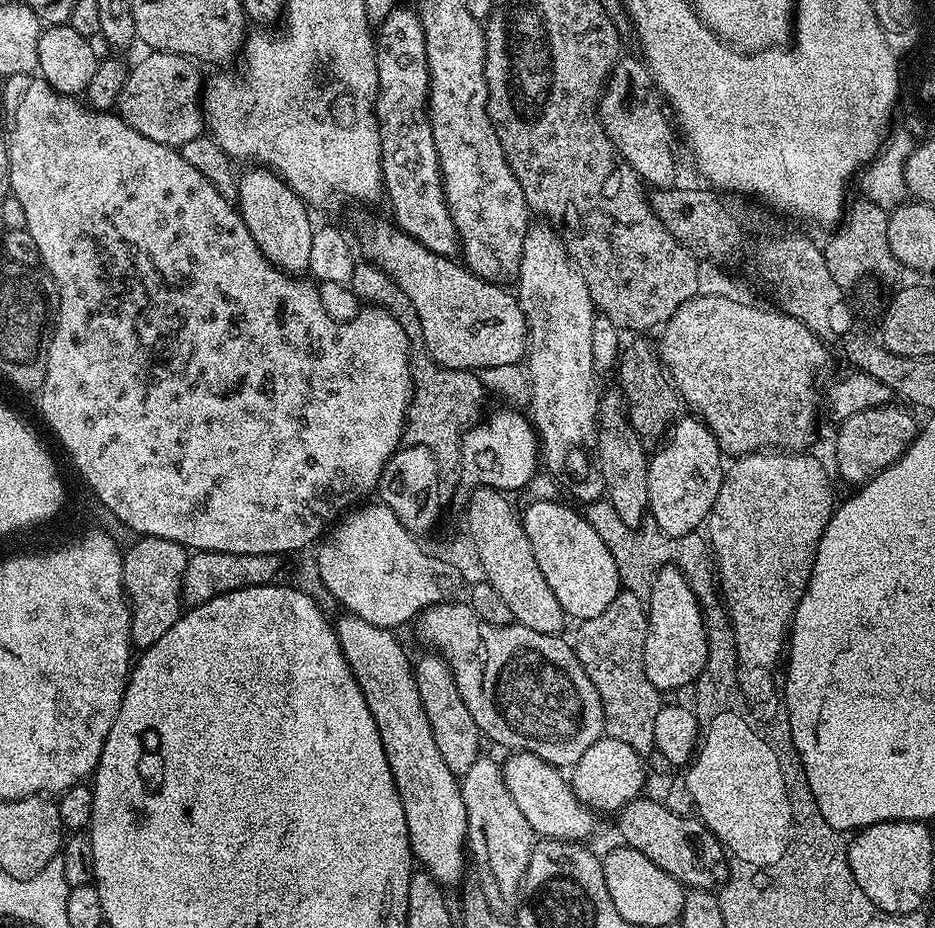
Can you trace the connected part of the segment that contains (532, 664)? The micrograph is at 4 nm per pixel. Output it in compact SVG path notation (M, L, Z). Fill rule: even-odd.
M443 602L430 605L416 616L414 626L416 626L417 634L420 635L421 642L429 644L432 647L429 649L447 662L454 682L458 686L458 694L462 696L462 702L466 702L466 710L470 710L481 737L488 739L489 736L494 743L501 744L502 747L508 748L507 750L534 754L538 758L556 765L561 770L571 769L572 765L578 762L578 758L582 758L582 754L586 754L586 750L590 750L590 746L594 746L594 742L598 742L601 736L605 735L602 700L599 698L598 691L594 688L589 675L586 674L586 670L583 669L582 662L576 657L576 650L573 645L568 640L564 641L563 635L530 630L525 624L513 622L506 626L494 626L490 622L478 618L478 614L472 608L471 603L454 603Z

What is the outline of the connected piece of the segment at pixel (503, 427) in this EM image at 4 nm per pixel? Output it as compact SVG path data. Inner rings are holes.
M509 409L474 424L464 433L460 445L463 468L475 471L483 487L503 492L524 487L533 478L540 460L538 437L531 421L521 411Z

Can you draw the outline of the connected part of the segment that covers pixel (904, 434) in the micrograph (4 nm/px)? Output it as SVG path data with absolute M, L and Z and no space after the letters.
M890 403L884 404L881 408L867 408L850 418L839 421L837 428L840 429L836 432L836 468L840 471L840 476L846 483L852 484L851 486L867 484L879 472L890 467L905 452L909 444L915 440L918 423L916 424L915 418L911 416L913 413L907 407L896 407L895 403Z

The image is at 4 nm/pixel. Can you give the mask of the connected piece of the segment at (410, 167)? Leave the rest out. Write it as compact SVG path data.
M401 6L394 9L385 20L379 21L378 31L375 33L376 41L376 65L378 66L378 92L376 94L376 121L380 127L380 161L382 162L382 174L384 175L383 195L388 196L388 204L392 207L391 219L394 221L395 227L402 229L406 234L410 234L410 238L414 238L418 242L422 242L422 246L426 246L426 250L430 250L439 256L449 258L457 255L460 248L460 238L456 235L456 227L452 221L452 211L448 208L448 203L444 197L444 180L440 176L440 159L438 158L438 150L434 146L434 134L432 127L428 125L428 91L430 90L430 70L428 69L428 59L426 58L426 34L422 30L422 22L420 21L420 13L415 7L407 8Z

